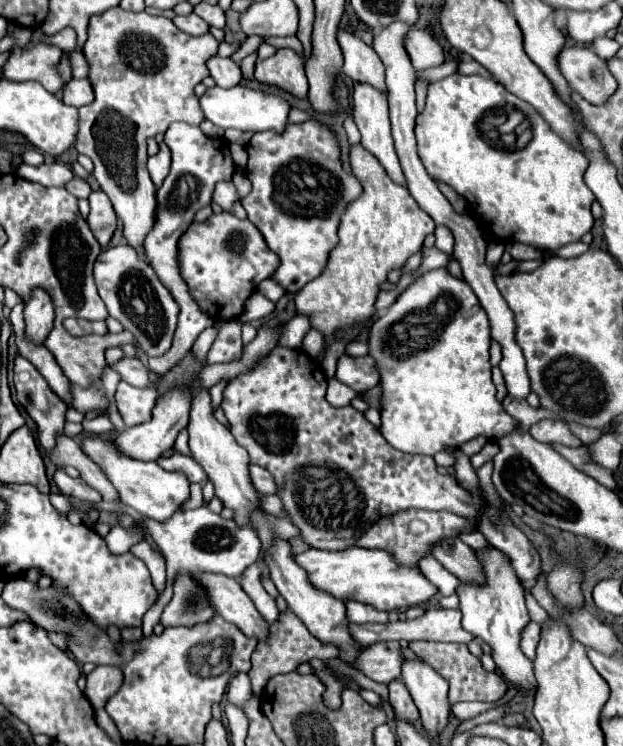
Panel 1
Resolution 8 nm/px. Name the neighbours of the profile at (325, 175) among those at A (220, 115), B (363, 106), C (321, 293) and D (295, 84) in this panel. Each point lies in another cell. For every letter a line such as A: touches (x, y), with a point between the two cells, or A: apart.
A: touches (272, 130)
B: apart
C: touches (336, 231)
D: apart

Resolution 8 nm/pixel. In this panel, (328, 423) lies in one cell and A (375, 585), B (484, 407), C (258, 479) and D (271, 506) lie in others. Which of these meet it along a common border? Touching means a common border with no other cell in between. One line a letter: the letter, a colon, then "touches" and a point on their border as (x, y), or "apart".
A: touches (333, 550)
B: touches (400, 449)
C: touches (270, 474)
D: touches (283, 505)

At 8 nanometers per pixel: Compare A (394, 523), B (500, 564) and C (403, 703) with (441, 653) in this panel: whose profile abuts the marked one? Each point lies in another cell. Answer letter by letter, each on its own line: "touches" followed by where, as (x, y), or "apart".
A: apart
B: touches (503, 677)
C: apart

